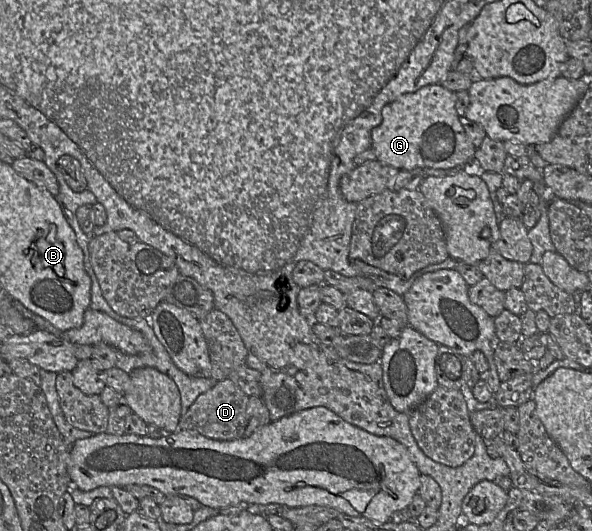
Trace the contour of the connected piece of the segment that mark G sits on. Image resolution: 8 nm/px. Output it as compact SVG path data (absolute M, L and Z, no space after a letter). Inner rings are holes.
M441 84L421 87L385 105L381 123L371 131L371 149L378 161L398 170L456 170L471 166L476 151L455 109L455 93Z

